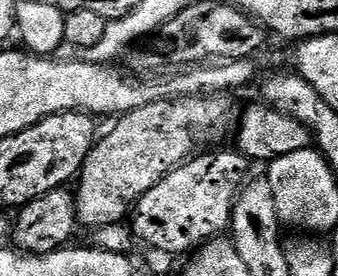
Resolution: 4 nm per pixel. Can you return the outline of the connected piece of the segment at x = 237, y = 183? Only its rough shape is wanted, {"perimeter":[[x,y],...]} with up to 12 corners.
{"perimeter":[[238,150],[193,155],[138,198],[133,237],[180,258],[231,229]]}

